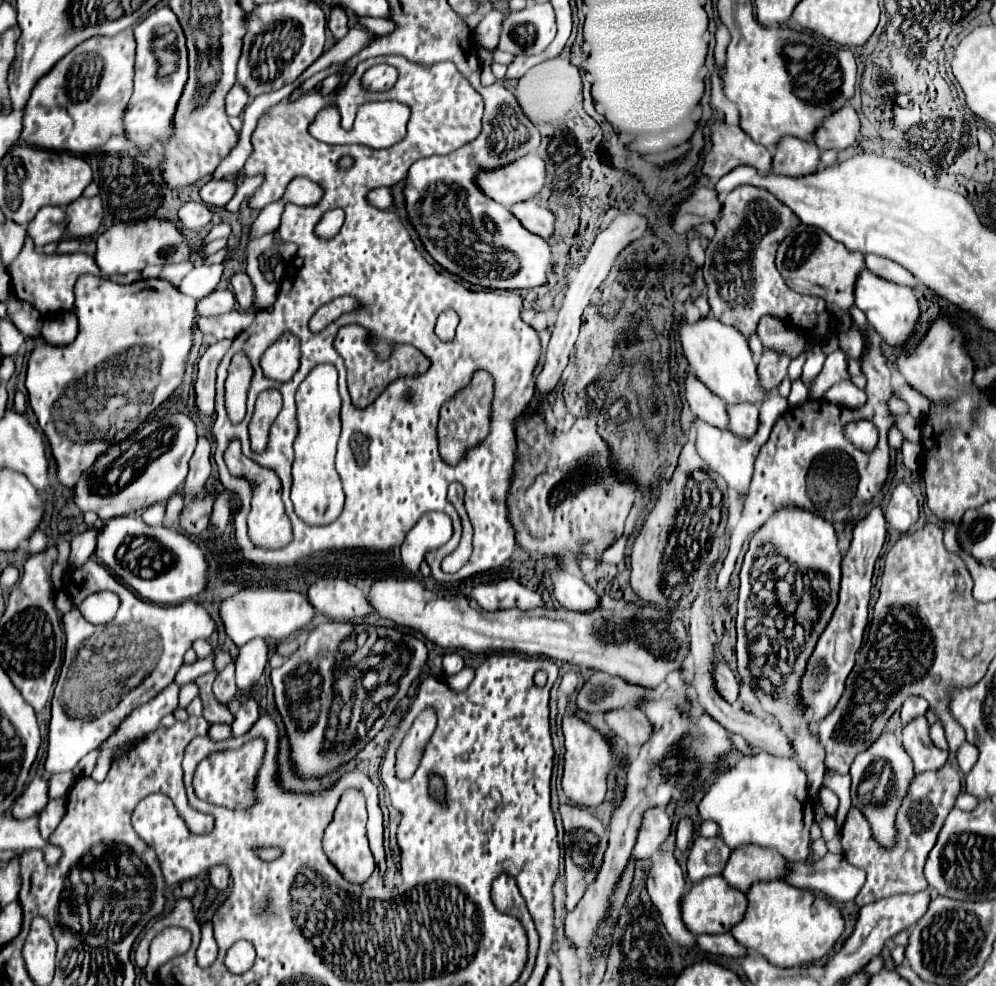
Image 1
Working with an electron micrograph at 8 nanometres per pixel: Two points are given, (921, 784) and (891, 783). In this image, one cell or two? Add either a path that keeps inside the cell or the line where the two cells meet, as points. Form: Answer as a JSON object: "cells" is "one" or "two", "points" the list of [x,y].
{"cells":"two","points":[[895,838],[895,820],[897,817],[897,810],[900,808],[900,803],[903,803],[904,795],[907,793],[908,783],[911,783],[914,773]]}

